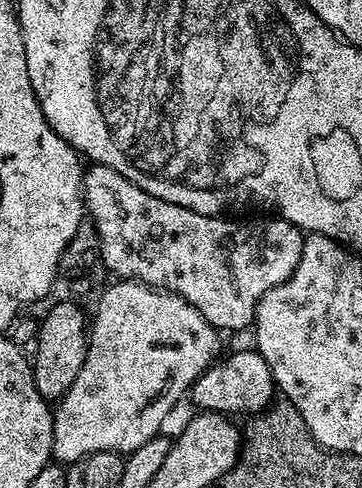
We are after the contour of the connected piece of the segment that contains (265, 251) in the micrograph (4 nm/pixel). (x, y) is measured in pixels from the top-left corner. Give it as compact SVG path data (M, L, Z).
M92 164L89 169L84 172L84 207L96 230L99 259L104 259L105 266L116 275L113 277L135 280L181 296L221 333L251 329L260 299L274 286L289 280L294 266L298 266L298 258L302 258L305 233L289 220L226 220L230 218L198 214L174 202L154 198L110 166Z

